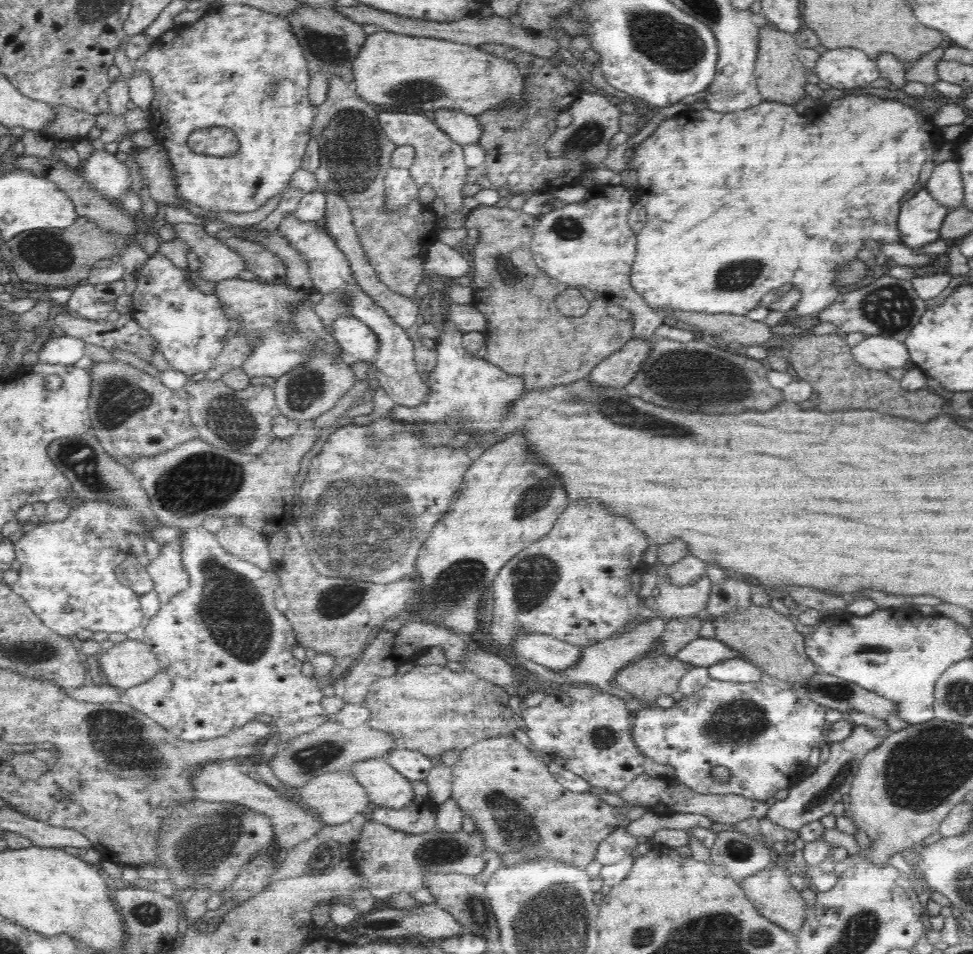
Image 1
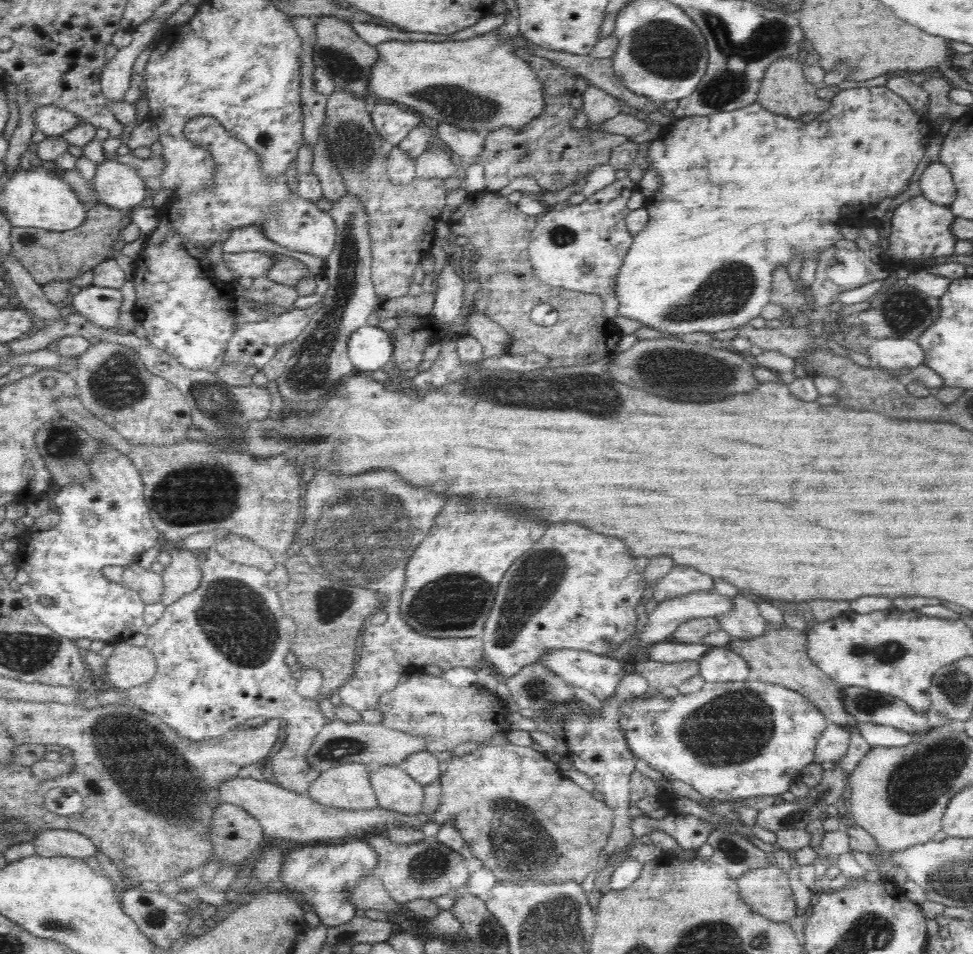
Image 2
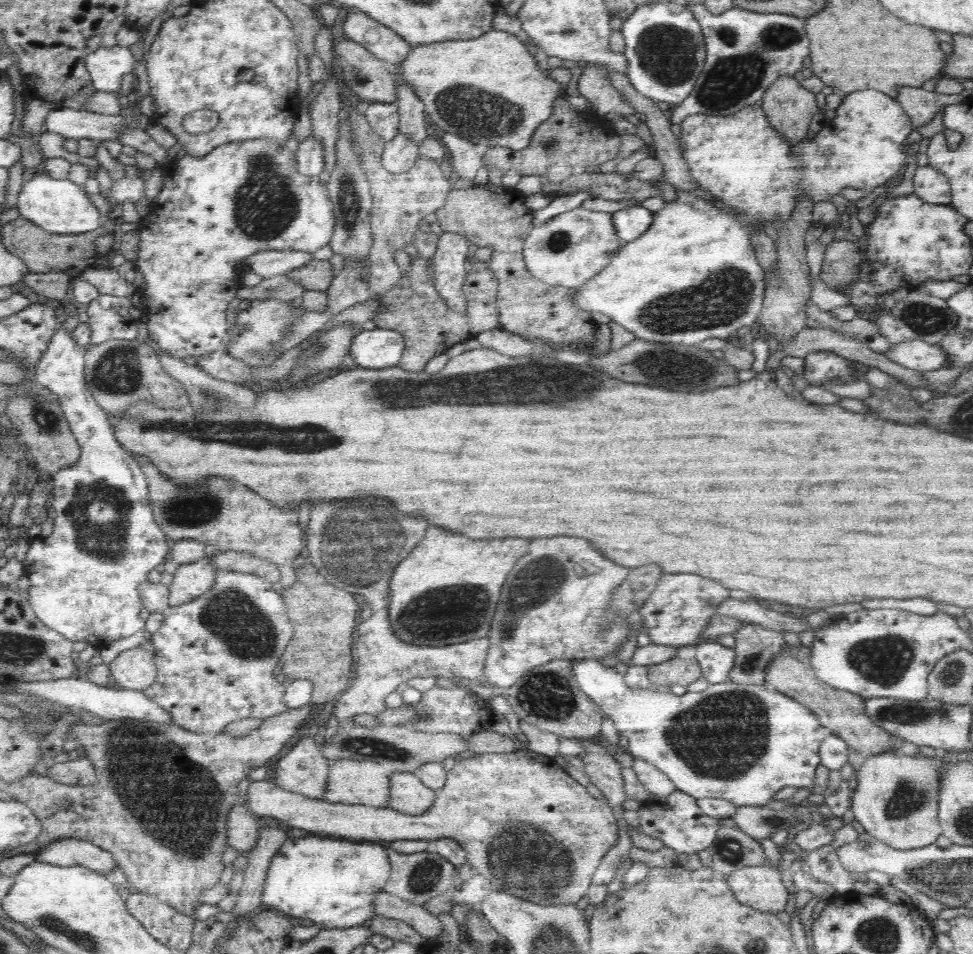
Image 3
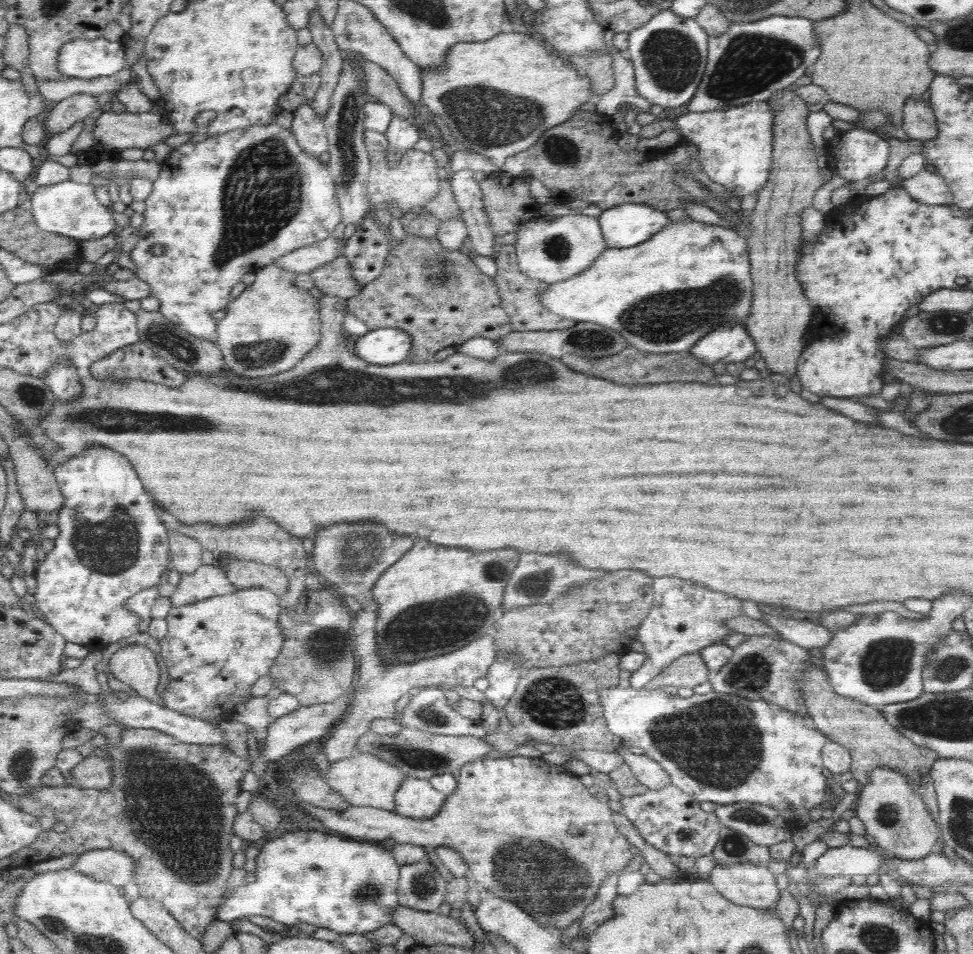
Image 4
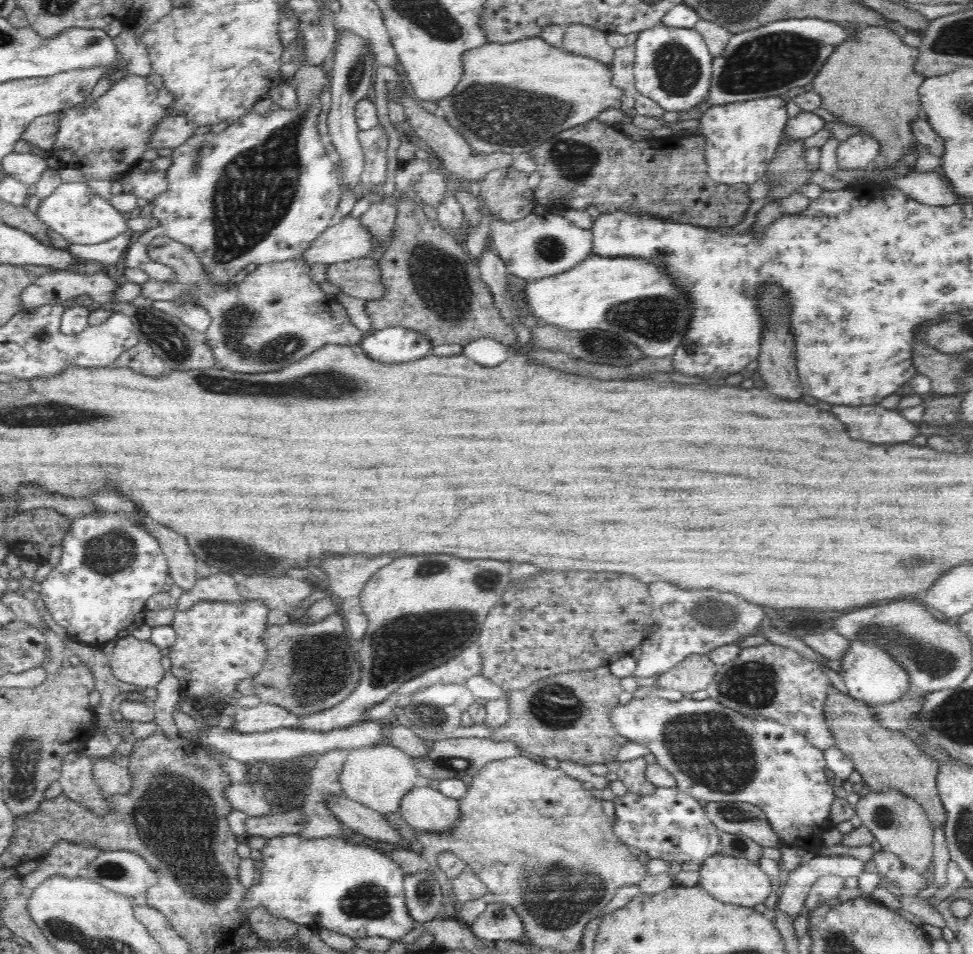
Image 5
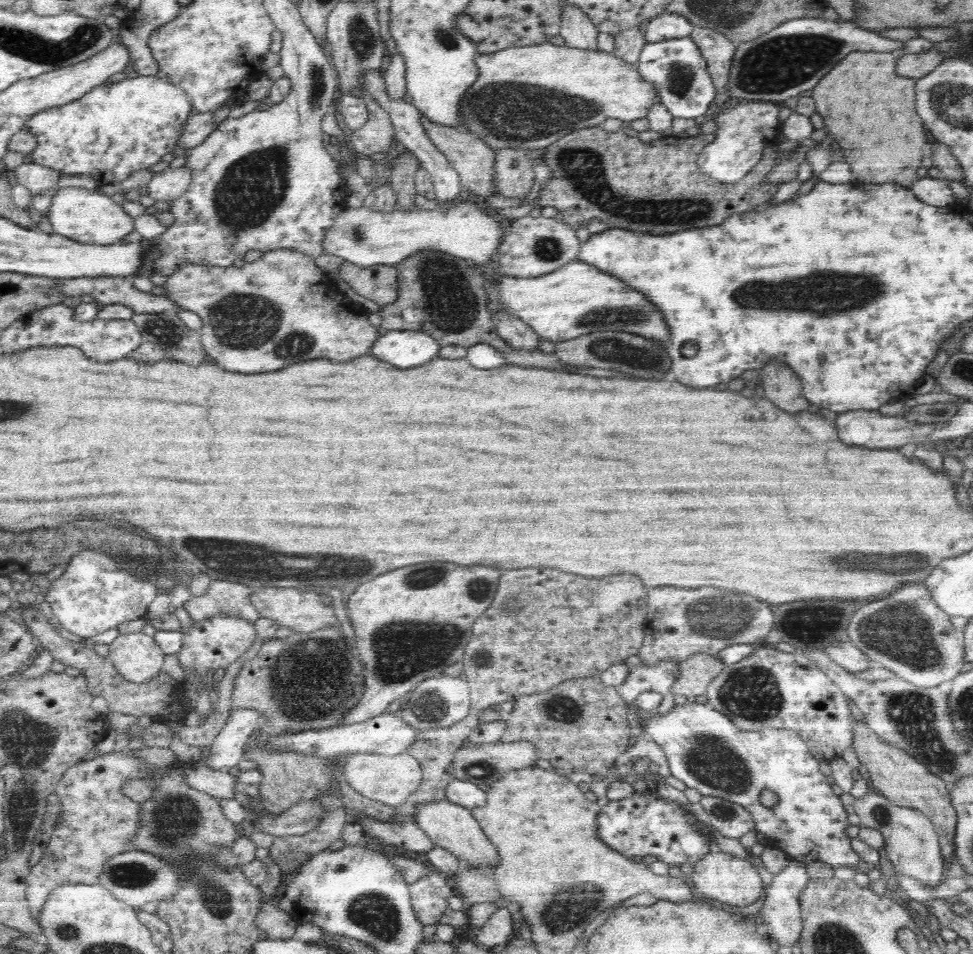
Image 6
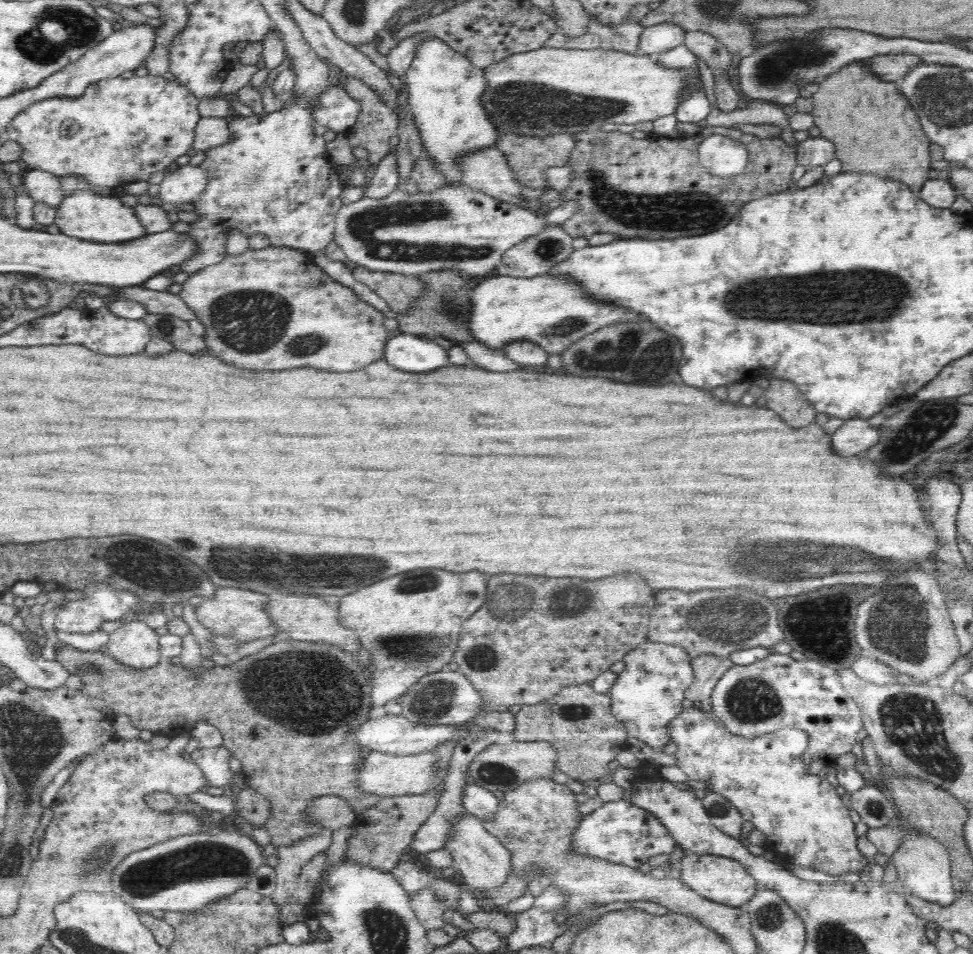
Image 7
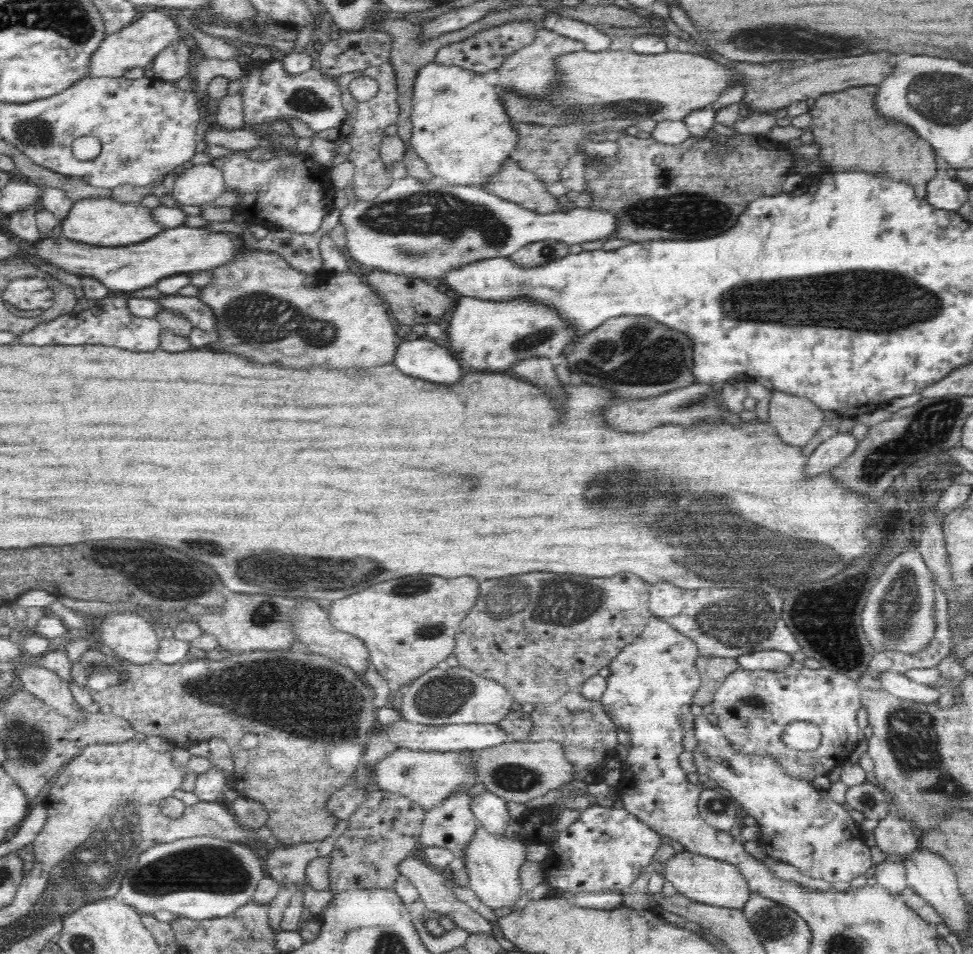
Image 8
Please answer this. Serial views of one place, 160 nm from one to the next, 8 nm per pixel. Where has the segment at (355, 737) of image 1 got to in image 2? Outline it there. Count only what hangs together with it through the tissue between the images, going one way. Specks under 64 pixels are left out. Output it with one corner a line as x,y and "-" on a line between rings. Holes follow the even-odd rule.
339,719
328,722
316,735
305,759
308,766
318,772
334,768
344,763
360,763
369,766
399,765
411,754
428,750
427,736
412,736
404,732
386,730
381,725
363,721
348,723

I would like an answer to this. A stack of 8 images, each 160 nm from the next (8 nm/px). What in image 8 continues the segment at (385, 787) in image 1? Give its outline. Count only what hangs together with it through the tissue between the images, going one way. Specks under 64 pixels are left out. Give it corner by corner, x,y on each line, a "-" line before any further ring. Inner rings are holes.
480,824
472,840
465,846
461,858
469,876
469,888
486,906
493,910
513,906
520,898
519,870
526,862
526,844
523,841
492,835

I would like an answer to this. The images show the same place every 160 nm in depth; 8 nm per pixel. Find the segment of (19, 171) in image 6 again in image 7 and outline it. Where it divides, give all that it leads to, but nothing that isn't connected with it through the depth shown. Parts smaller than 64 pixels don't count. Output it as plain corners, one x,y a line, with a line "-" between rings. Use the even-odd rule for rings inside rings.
39,169
28,170
17,183
36,203
44,202
54,208
64,200
67,193
67,190
61,188
58,175

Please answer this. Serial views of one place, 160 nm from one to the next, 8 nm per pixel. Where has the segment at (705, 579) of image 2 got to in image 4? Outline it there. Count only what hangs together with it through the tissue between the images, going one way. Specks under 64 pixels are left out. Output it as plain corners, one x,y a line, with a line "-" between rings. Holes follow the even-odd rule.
654,578
653,592
655,600
652,609
637,630
637,641
644,645
647,660
638,670
631,672
629,681
635,689
644,688
680,656
699,653
702,648
724,642
734,634
724,622
745,615
742,600
681,578

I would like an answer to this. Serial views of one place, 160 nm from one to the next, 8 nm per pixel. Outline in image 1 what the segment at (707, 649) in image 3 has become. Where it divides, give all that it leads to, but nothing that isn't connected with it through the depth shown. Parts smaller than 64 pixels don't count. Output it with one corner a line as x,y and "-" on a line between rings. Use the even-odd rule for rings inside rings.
735,659
718,662
708,666
709,678
735,683
758,682
762,680
762,671
752,661

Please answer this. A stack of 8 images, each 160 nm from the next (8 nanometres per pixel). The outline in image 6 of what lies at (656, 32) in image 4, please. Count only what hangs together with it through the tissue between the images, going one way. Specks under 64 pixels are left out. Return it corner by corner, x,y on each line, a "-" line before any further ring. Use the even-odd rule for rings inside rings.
691,36
646,43
639,54
639,77
655,86
660,103
675,118
703,120
717,92
706,59

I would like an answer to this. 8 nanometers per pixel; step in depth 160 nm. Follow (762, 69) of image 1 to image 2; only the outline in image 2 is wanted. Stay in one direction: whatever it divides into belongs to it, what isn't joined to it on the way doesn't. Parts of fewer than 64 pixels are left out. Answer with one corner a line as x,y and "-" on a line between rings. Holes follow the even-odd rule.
793,54
781,56
768,65
761,79
757,103
773,114
780,114
798,120
804,114
822,114
831,106
828,100
822,100
816,94
817,88
814,84
806,81
803,73
803,65
799,55

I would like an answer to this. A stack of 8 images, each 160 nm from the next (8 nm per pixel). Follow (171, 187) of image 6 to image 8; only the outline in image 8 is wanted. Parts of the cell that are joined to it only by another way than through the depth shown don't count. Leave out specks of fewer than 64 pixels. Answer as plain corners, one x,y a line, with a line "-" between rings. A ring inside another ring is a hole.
202,164
192,166
175,178
174,187
169,192
182,205
207,206
225,191
223,172

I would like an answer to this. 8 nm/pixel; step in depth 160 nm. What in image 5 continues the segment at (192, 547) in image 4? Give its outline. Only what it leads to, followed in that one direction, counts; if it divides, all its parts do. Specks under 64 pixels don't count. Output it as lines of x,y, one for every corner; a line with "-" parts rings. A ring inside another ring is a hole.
144,520
148,530
154,532
158,539
166,560
168,561
169,580
176,584
184,592
188,592
197,582
196,565
198,557
186,544
186,538
168,526
162,526
154,520

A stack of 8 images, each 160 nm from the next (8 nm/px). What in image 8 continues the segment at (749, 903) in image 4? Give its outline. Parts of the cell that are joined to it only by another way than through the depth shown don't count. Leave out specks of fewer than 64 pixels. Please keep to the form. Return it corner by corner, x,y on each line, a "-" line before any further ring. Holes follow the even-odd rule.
686,850
664,862
665,882
671,883
678,893
696,902
710,904
717,907
742,909
752,892
748,888
748,881
740,873
736,865
698,855

